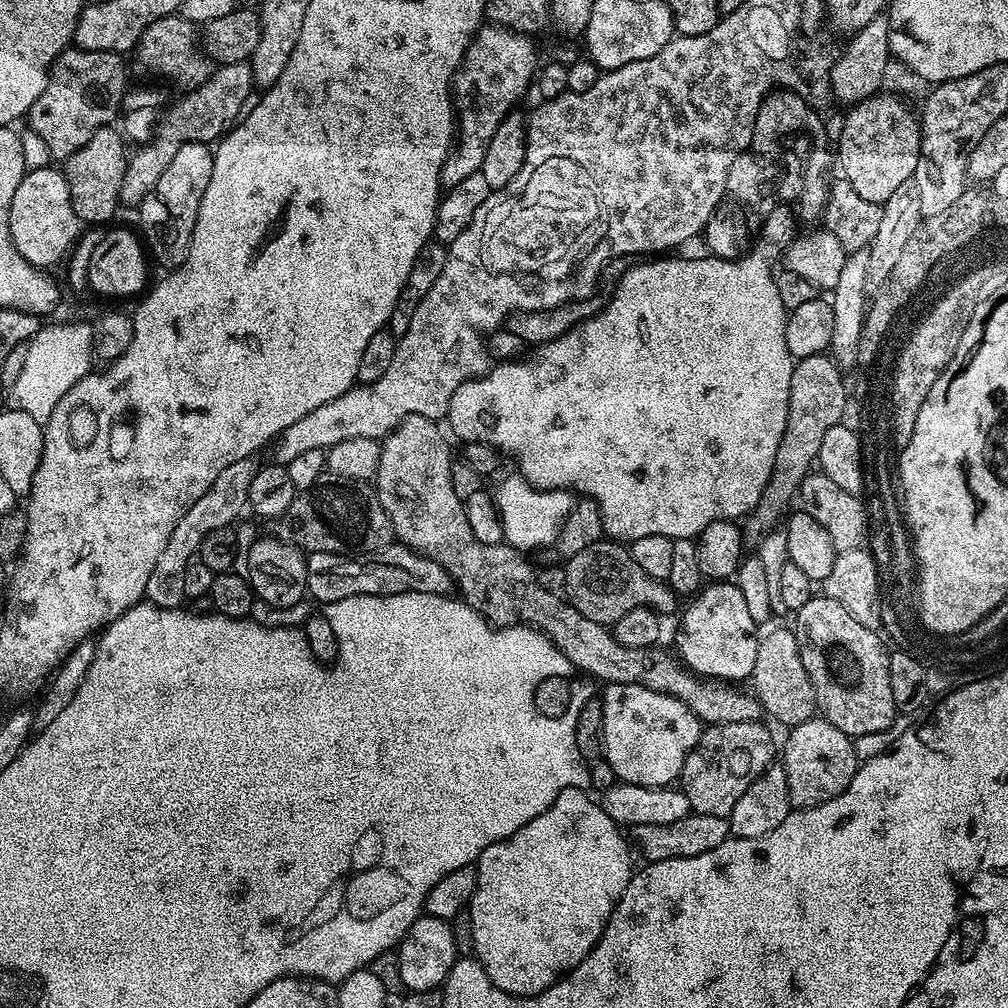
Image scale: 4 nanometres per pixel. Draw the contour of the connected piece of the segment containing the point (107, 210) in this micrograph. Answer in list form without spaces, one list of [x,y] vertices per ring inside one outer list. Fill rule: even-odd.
[[[115,127],[99,128],[78,150],[63,161],[62,171],[70,186],[70,202],[74,206],[74,214],[88,226],[104,226],[107,220],[121,207],[120,191],[122,178],[128,165],[129,153],[124,152],[124,140],[115,132]]]

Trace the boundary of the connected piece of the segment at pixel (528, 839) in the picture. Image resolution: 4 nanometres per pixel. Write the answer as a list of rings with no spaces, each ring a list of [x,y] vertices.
[[[567,788],[562,790],[562,794],[558,794],[558,798],[554,798],[554,802],[549,804],[546,810],[542,810],[542,814],[538,814],[538,818],[534,818],[530,822],[526,822],[526,826],[522,826],[513,836],[509,836],[506,840],[499,840],[490,846],[486,846],[482,850],[479,860],[476,861],[474,867],[476,869],[476,885],[472,894],[472,901],[467,906],[467,914],[470,918],[470,926],[472,927],[472,956],[481,964],[486,970],[486,974],[490,978],[490,982],[496,988],[501,988],[504,992],[509,992],[511,996],[537,996],[539,992],[545,992],[551,988],[553,984],[557,983],[565,974],[572,971],[577,964],[580,964],[587,958],[588,953],[591,952],[592,947],[600,941],[600,935],[604,933],[604,927],[608,925],[608,919],[612,916],[612,911],[616,909],[616,903],[620,901],[620,895],[626,890],[626,886],[632,881],[634,869],[632,869],[632,856],[628,853],[628,844],[624,841],[621,825],[615,824],[610,818],[610,814],[606,814],[603,803],[594,801],[588,797],[589,793],[582,788]]]

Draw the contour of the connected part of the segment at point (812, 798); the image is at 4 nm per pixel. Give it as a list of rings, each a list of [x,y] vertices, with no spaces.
[[[813,718],[795,725],[791,729],[788,741],[784,744],[784,757],[782,763],[786,770],[786,782],[788,783],[788,798],[792,802],[793,809],[813,808],[846,790],[854,778],[858,761],[852,745],[853,737],[846,735],[838,726],[834,726],[823,718]]]

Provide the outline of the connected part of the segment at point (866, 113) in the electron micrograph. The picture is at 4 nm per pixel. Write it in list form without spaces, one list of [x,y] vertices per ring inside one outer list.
[[[877,94],[868,100],[863,100],[861,104],[851,105],[847,109],[848,117],[844,120],[844,125],[840,128],[840,152],[838,148],[838,168],[839,175],[850,186],[854,186],[854,191],[862,198],[883,202],[902,186],[902,182],[913,179],[920,157],[920,123],[921,117],[912,113],[912,108],[908,104],[903,104],[896,96],[884,96]]]

